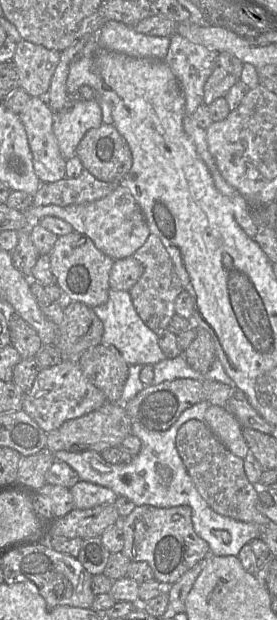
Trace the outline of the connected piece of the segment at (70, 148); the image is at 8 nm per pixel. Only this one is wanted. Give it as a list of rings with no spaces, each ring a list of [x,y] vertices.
[[[97,97],[84,101],[68,99],[60,111],[54,112],[52,125],[63,157],[75,156],[77,145],[85,133],[101,124],[102,110]]]

